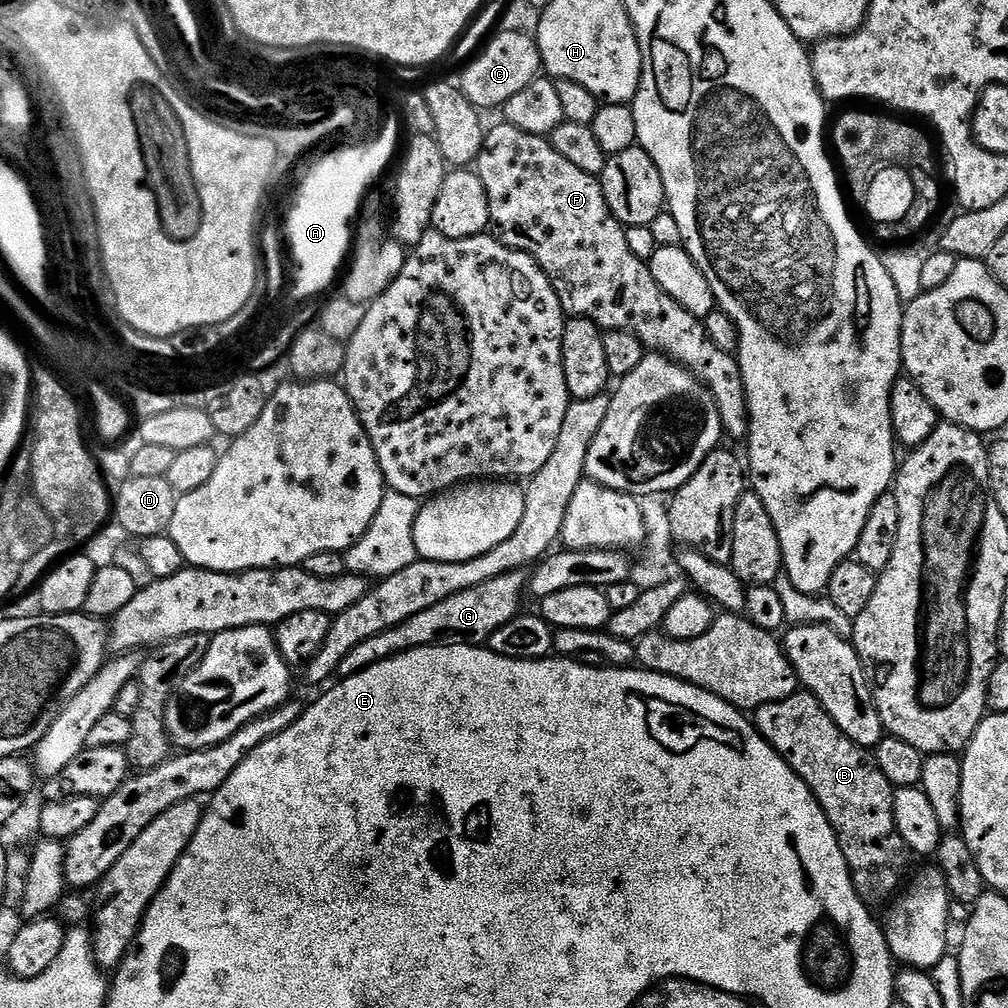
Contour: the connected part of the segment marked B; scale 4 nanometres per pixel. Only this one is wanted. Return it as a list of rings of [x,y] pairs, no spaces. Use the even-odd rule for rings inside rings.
[[[798,690],[790,698],[782,698],[755,709],[754,723],[769,746],[800,775],[802,782],[806,782],[806,786],[810,786],[815,794],[838,838],[838,846],[848,863],[858,898],[869,906],[887,905],[901,891],[900,883],[904,880],[910,853],[896,829],[894,789],[890,782],[886,782],[886,774],[878,770],[875,759],[865,749],[859,748],[853,740],[846,738],[846,734],[842,734],[842,730],[838,730],[830,714],[822,710],[818,698],[809,692]]]

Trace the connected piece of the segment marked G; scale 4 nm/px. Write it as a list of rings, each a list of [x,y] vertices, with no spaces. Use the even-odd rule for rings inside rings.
[[[524,570],[507,572],[478,586],[470,586],[470,590],[458,590],[458,594],[442,598],[442,602],[414,614],[414,618],[406,618],[406,622],[398,622],[398,626],[390,626],[390,630],[382,630],[382,634],[366,638],[366,642],[358,642],[358,646],[354,646],[354,650],[350,650],[346,658],[342,658],[339,675],[353,676],[378,662],[415,648],[435,648],[437,644],[487,645],[490,634],[494,634],[498,626],[506,626],[506,622],[521,615],[520,599],[526,596],[529,579],[529,573]]]

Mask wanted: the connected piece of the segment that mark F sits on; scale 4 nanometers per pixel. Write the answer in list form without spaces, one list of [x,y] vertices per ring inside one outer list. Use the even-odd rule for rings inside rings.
[[[507,122],[499,123],[487,129],[484,145],[474,164],[475,171],[482,178],[482,186],[486,186],[491,227],[496,239],[502,241],[507,248],[524,252],[536,259],[536,264],[554,286],[560,305],[569,317],[592,320],[601,330],[629,332],[640,339],[645,349],[668,357],[693,377],[696,375],[714,398],[715,408],[721,415],[723,433],[728,438],[743,441],[748,432],[748,407],[739,361],[733,353],[723,352],[714,346],[701,317],[678,306],[678,302],[674,302],[674,298],[670,298],[658,286],[658,282],[654,282],[651,267],[645,261],[643,264],[636,257],[635,250],[628,245],[629,233],[625,225],[608,208],[603,183],[562,158],[562,154],[554,150],[551,139],[526,134],[526,130],[518,130],[518,126]],[[560,232],[573,232],[573,236],[563,236]]]

